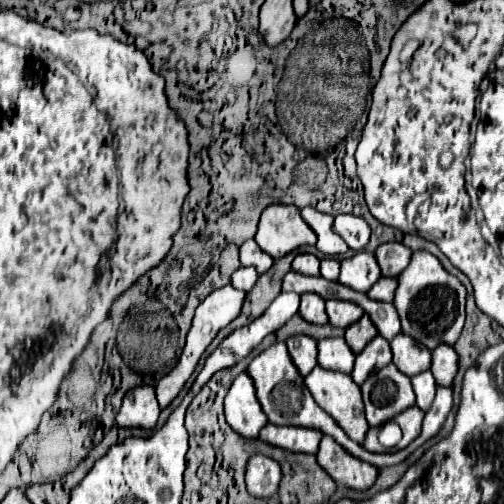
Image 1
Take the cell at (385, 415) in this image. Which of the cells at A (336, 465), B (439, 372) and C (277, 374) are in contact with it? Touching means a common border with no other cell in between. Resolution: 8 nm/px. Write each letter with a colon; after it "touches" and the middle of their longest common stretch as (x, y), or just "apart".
A: apart
B: apart
C: apart

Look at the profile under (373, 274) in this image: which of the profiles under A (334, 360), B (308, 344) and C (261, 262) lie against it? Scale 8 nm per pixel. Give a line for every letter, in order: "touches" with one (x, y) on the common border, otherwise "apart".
A: apart
B: apart
C: apart

